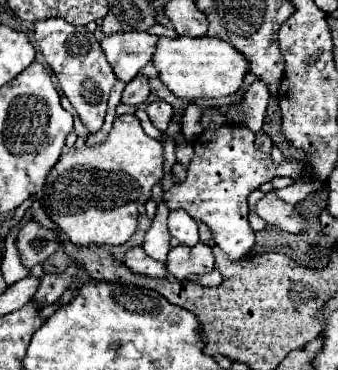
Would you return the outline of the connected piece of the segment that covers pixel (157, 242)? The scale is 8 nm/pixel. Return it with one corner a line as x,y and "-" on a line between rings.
160,201
158,213
156,213
152,227
148,229
148,233
144,237
144,245
142,245
142,249
148,255
152,255
154,259
158,259
160,263
166,263
166,255
170,251
170,233
166,229
166,217
168,217
168,209
164,209
164,203

